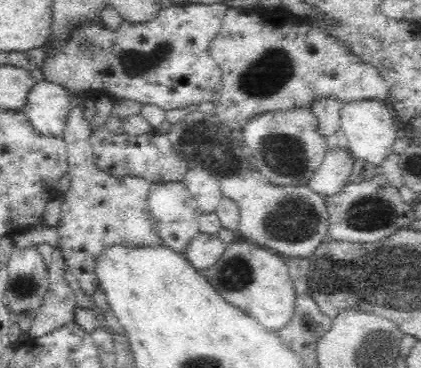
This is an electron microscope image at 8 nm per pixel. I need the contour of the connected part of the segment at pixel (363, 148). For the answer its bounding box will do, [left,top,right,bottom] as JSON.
[340,98,402,169]

